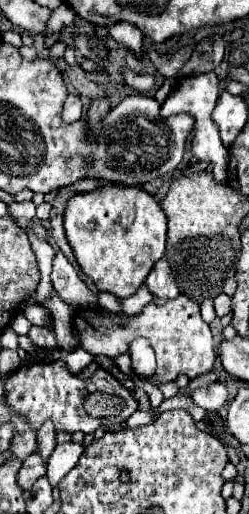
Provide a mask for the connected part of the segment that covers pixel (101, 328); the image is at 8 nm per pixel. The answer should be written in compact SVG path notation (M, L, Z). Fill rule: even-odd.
M178 295L172 301L154 299L142 309L142 313L134 317L100 311L98 307L80 307L72 317L72 337L78 347L86 349L90 355L106 355L112 359L128 353L132 339L148 339L156 353L156 375L150 375L150 379L146 379L146 383L152 385L172 383L180 373L186 373L190 379L194 379L202 373L208 373L216 361L214 335L208 323L204 323L200 317L200 307L186 295Z

